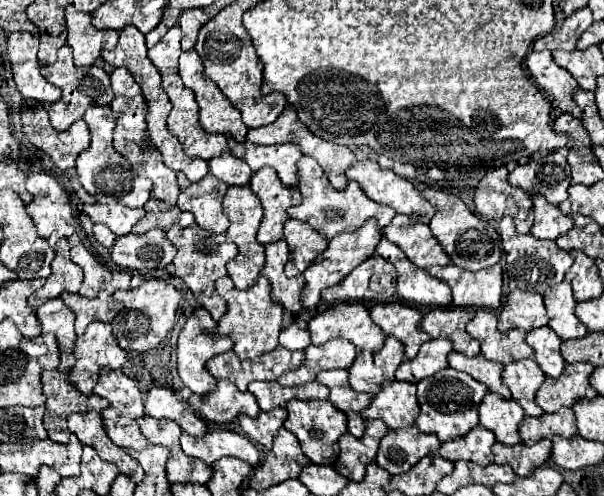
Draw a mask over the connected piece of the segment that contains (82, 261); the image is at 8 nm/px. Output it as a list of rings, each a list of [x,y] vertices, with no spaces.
[[[76,245],[70,249],[70,259],[82,267],[84,281],[80,287],[82,297],[96,297],[100,289],[116,291],[118,287],[128,287],[130,275],[124,271],[114,271],[106,265],[102,265],[84,245]]]

